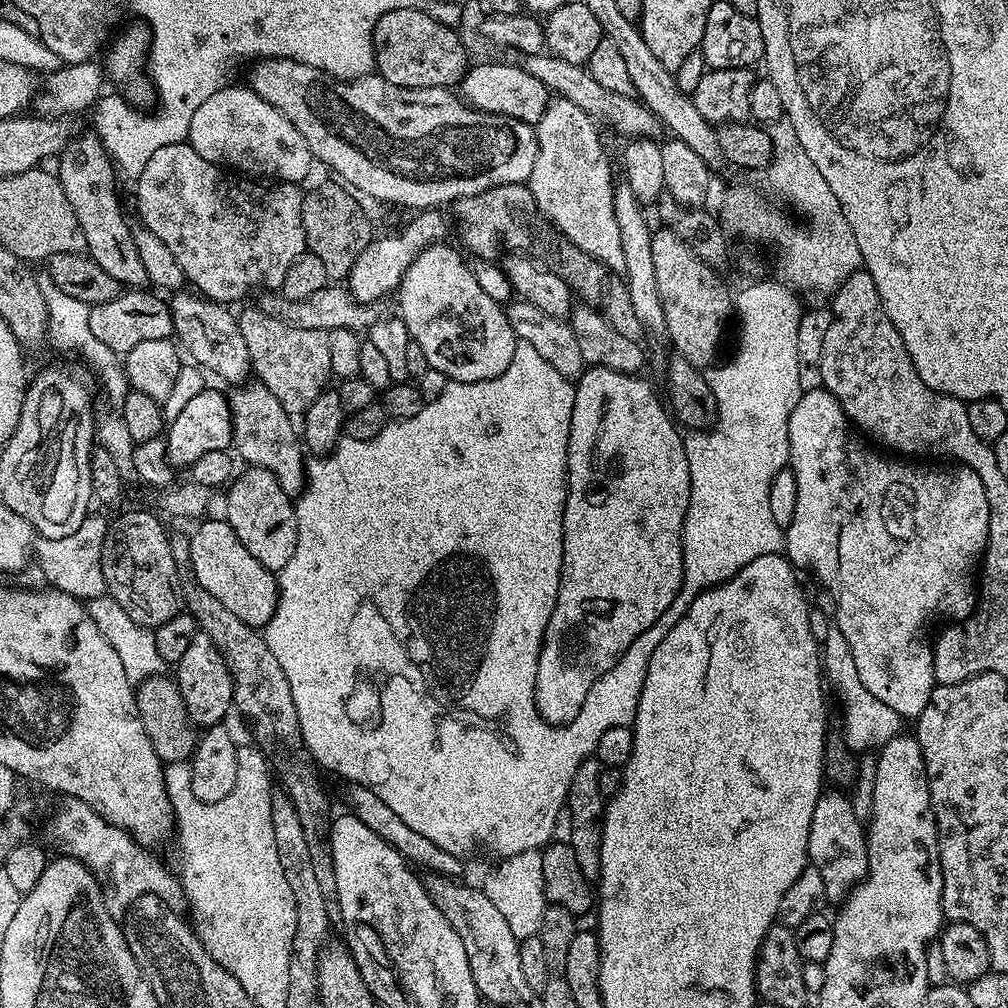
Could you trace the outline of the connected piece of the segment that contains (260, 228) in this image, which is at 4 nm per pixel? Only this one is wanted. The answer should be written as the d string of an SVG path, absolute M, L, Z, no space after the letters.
M187 142L162 146L134 184L139 223L162 238L184 271L185 281L207 299L228 306L251 288L265 284L272 288L268 290L279 289L286 270L306 251L300 184L257 182L225 174L221 165L206 162Z

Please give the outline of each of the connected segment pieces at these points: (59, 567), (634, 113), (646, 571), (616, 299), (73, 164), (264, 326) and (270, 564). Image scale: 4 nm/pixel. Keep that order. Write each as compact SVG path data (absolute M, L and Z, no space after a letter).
M90 514L82 526L64 538L46 539L39 537L36 542L36 559L53 587L70 593L82 602L89 602L105 595L107 588L102 573L102 542L105 541L107 519Z
M544 52L523 57L522 66L526 74L534 74L534 78L538 78L559 99L574 102L574 106L582 106L582 110L586 110L586 114L597 122L605 120L623 138L652 138L657 135L656 131L661 131L660 121L636 96L614 94L603 86L598 86L587 67L562 62L557 56Z
M588 366L574 384L574 414L570 422L568 443L568 493L564 507L564 561L558 598L554 602L554 614L550 614L550 622L546 626L546 634L540 647L534 690L538 714L548 724L565 726L572 719L573 723L583 713L584 706L589 703L592 695L592 687L600 683L602 674L606 674L619 662L620 655L628 649L630 642L634 642L634 638L638 638L638 634L642 634L642 630L650 630L650 626L654 626L654 622L662 618L670 602L674 602L674 598L680 593L680 583L684 580L684 519L690 502L690 466L686 462L684 436L677 421L670 415L665 401L660 401L655 390L646 381L639 380L640 378L631 372Z
M527 183L499 184L476 196L466 196L455 201L456 224L460 227L460 240L482 260L496 260L501 254L534 254L554 274L571 286L573 293L584 298L583 303L600 311L602 318L618 330L618 334L631 340L645 335L638 314L634 314L634 302L630 302L630 290L625 277L608 268L601 260L578 250L565 236L560 235L538 210L534 194Z
M95 134L80 136L77 140L76 137L69 139L63 152L59 153L59 160L60 185L62 190L66 190L70 206L74 206L74 218L78 218L78 226L82 226L87 255L122 286L132 290L143 289L148 284L146 266L142 266L142 258L138 258L138 246L134 246L133 225L128 225L124 217L124 208L116 193L117 173L103 140Z
M248 308L239 313L242 339L246 341L246 350L250 350L250 362L255 379L282 402L293 418L303 417L305 410L328 387L333 379L330 362L330 338L322 330L310 330L297 324L287 324L271 311L260 308Z
M251 466L243 470L245 472L241 476L239 473L227 485L228 505L225 506L223 515L242 546L246 546L246 550L250 550L250 554L258 558L262 566L266 566L274 574L279 574L286 562L294 558L294 546L298 542L296 509L282 486L278 486L274 474L270 474L265 468Z

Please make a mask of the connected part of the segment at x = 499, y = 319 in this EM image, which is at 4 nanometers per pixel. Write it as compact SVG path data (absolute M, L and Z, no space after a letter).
M448 242L434 243L412 259L400 280L399 296L398 315L406 322L412 342L422 346L428 367L442 370L449 381L486 382L498 378L510 366L517 339L507 311L478 286L471 263L464 261Z

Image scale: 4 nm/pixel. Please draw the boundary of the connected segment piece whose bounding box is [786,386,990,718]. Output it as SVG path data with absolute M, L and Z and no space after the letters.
M815 386L803 393L800 401L794 406L794 414L790 414L790 454L788 455L788 463L794 474L794 480L797 483L797 502L795 503L794 518L786 528L786 555L797 569L809 568L814 575L820 579L820 584L826 591L832 595L832 600L836 603L836 616L834 623L842 630L842 634L846 636L846 642L849 643L850 650L853 651L854 663L858 668L858 678L862 678L862 686L866 686L866 690L874 698L878 698L878 702L882 702L886 706L890 706L890 710L894 710L901 718L915 718L922 714L922 710L926 710L926 702L932 694L932 689L937 687L936 675L934 674L934 662L932 661L933 645L928 636L928 624L932 624L935 620L944 620L943 622L959 622L967 620L973 612L976 611L977 593L974 591L974 573L977 571L978 565L981 563L984 549L988 546L988 531L990 530L990 502L986 498L986 486L982 486L982 478L978 478L978 474L974 474L974 470L963 466L952 466L956 468L927 468L926 465L920 464L924 462L909 462L904 458L893 458L891 455L885 454L883 451L875 452L872 448L863 448L860 444L848 444L848 428L850 429L850 421L844 415L844 410L838 401L834 398L834 394L823 386Z

